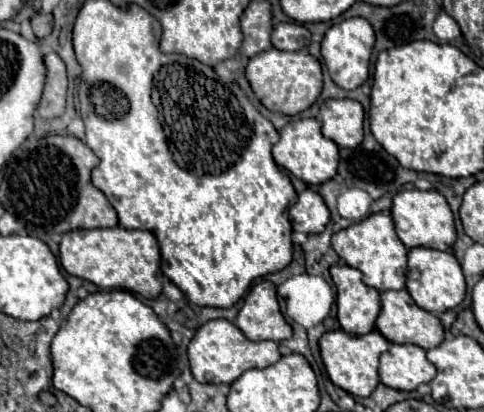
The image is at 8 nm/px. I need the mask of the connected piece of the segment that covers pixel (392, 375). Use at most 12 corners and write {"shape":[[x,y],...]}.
{"shape":[[392,343],[380,355],[380,381],[414,391],[436,375],[418,345]]}

